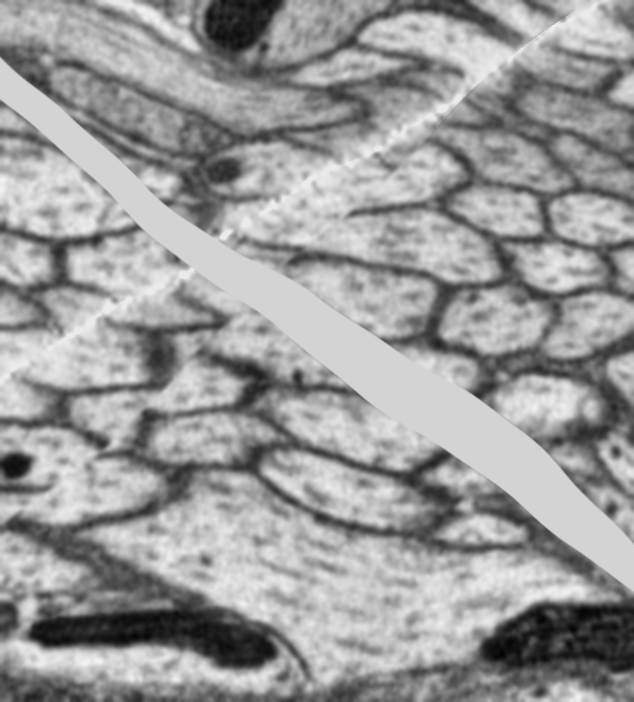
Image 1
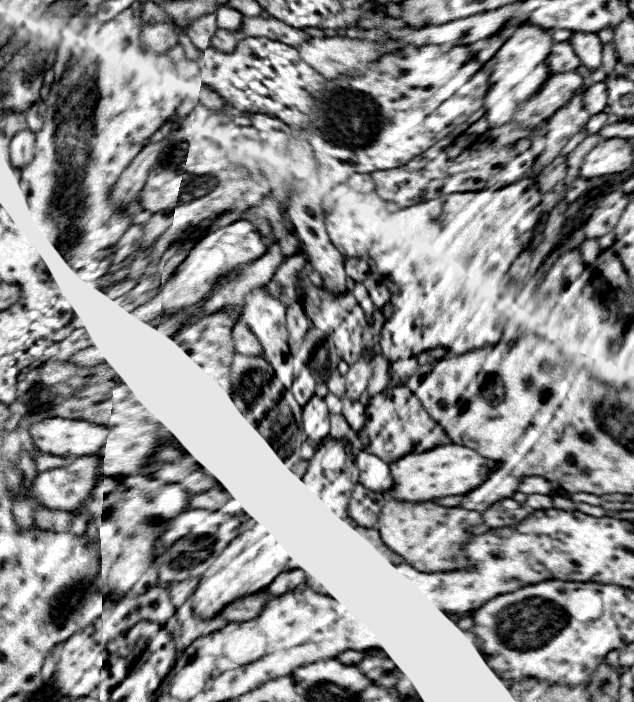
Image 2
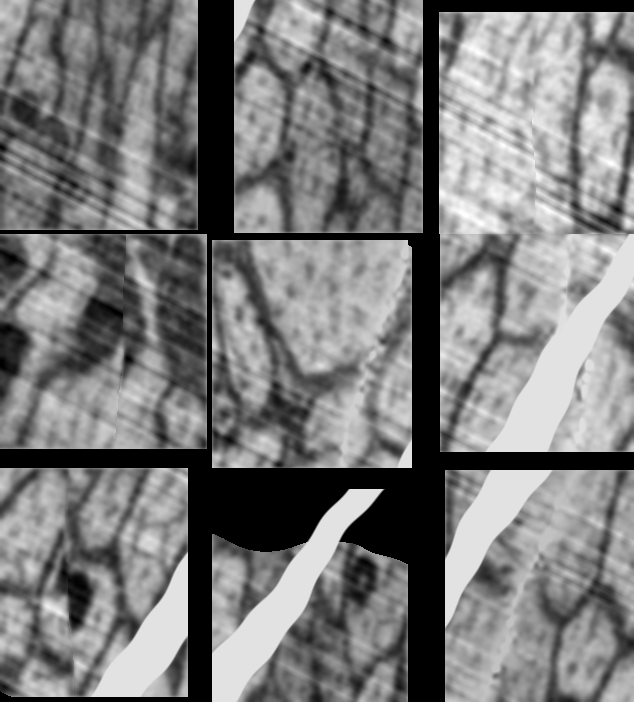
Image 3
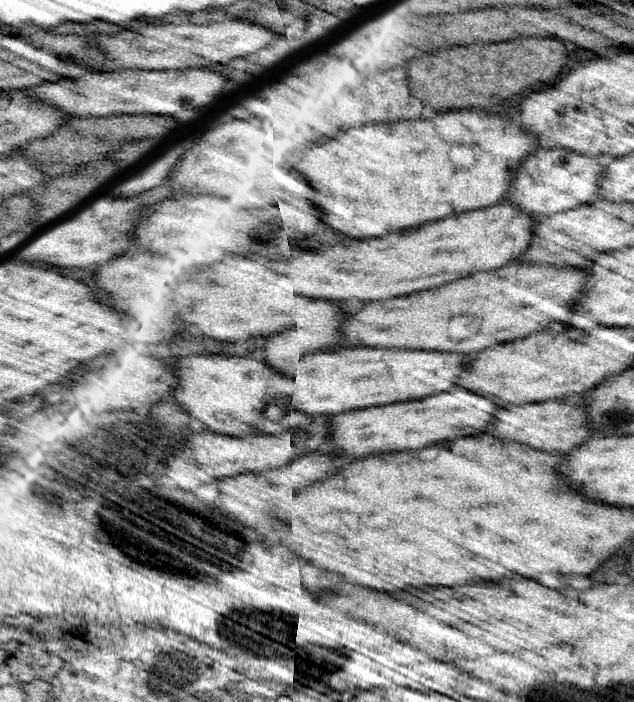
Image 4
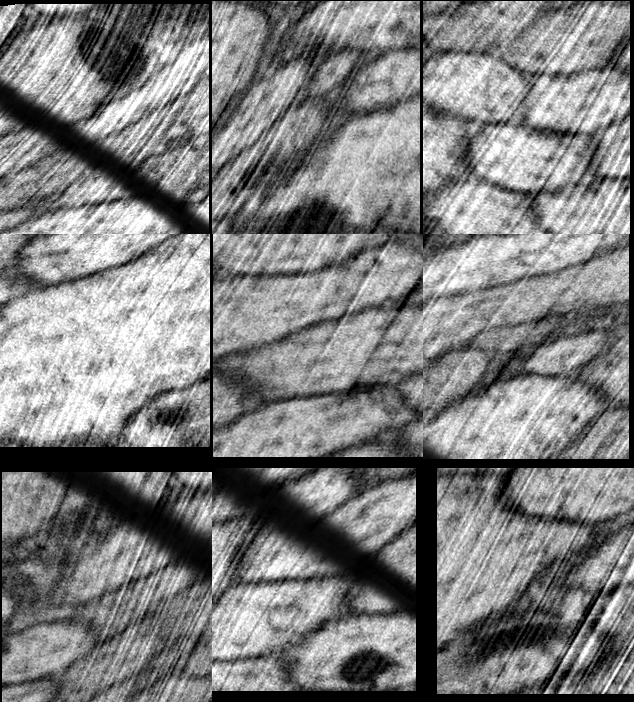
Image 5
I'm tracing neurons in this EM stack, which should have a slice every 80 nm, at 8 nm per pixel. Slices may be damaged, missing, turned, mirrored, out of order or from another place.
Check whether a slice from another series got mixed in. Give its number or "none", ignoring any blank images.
2

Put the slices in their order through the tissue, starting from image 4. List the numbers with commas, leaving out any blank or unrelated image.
4, 3, 5, 1

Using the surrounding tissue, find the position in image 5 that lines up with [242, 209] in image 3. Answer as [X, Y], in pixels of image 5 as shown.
[257, 248]

